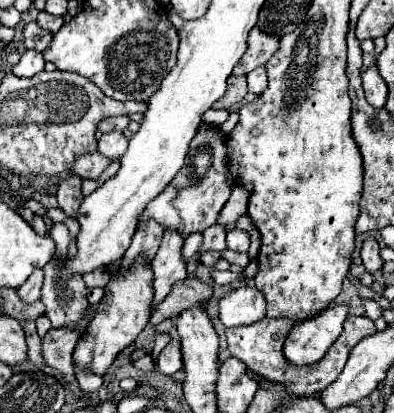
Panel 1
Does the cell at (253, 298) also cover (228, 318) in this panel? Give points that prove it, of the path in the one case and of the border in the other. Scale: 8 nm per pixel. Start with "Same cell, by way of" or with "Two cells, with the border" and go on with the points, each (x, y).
Same cell, by way of (242, 309)

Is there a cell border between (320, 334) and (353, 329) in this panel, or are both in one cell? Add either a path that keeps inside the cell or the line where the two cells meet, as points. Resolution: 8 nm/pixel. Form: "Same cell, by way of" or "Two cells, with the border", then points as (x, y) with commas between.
Two cells, with the border (294, 322), (283, 349), (291, 363), (303, 366), (316, 363), (325, 356), (329, 347), (341, 336), (343, 325), (348, 316)

